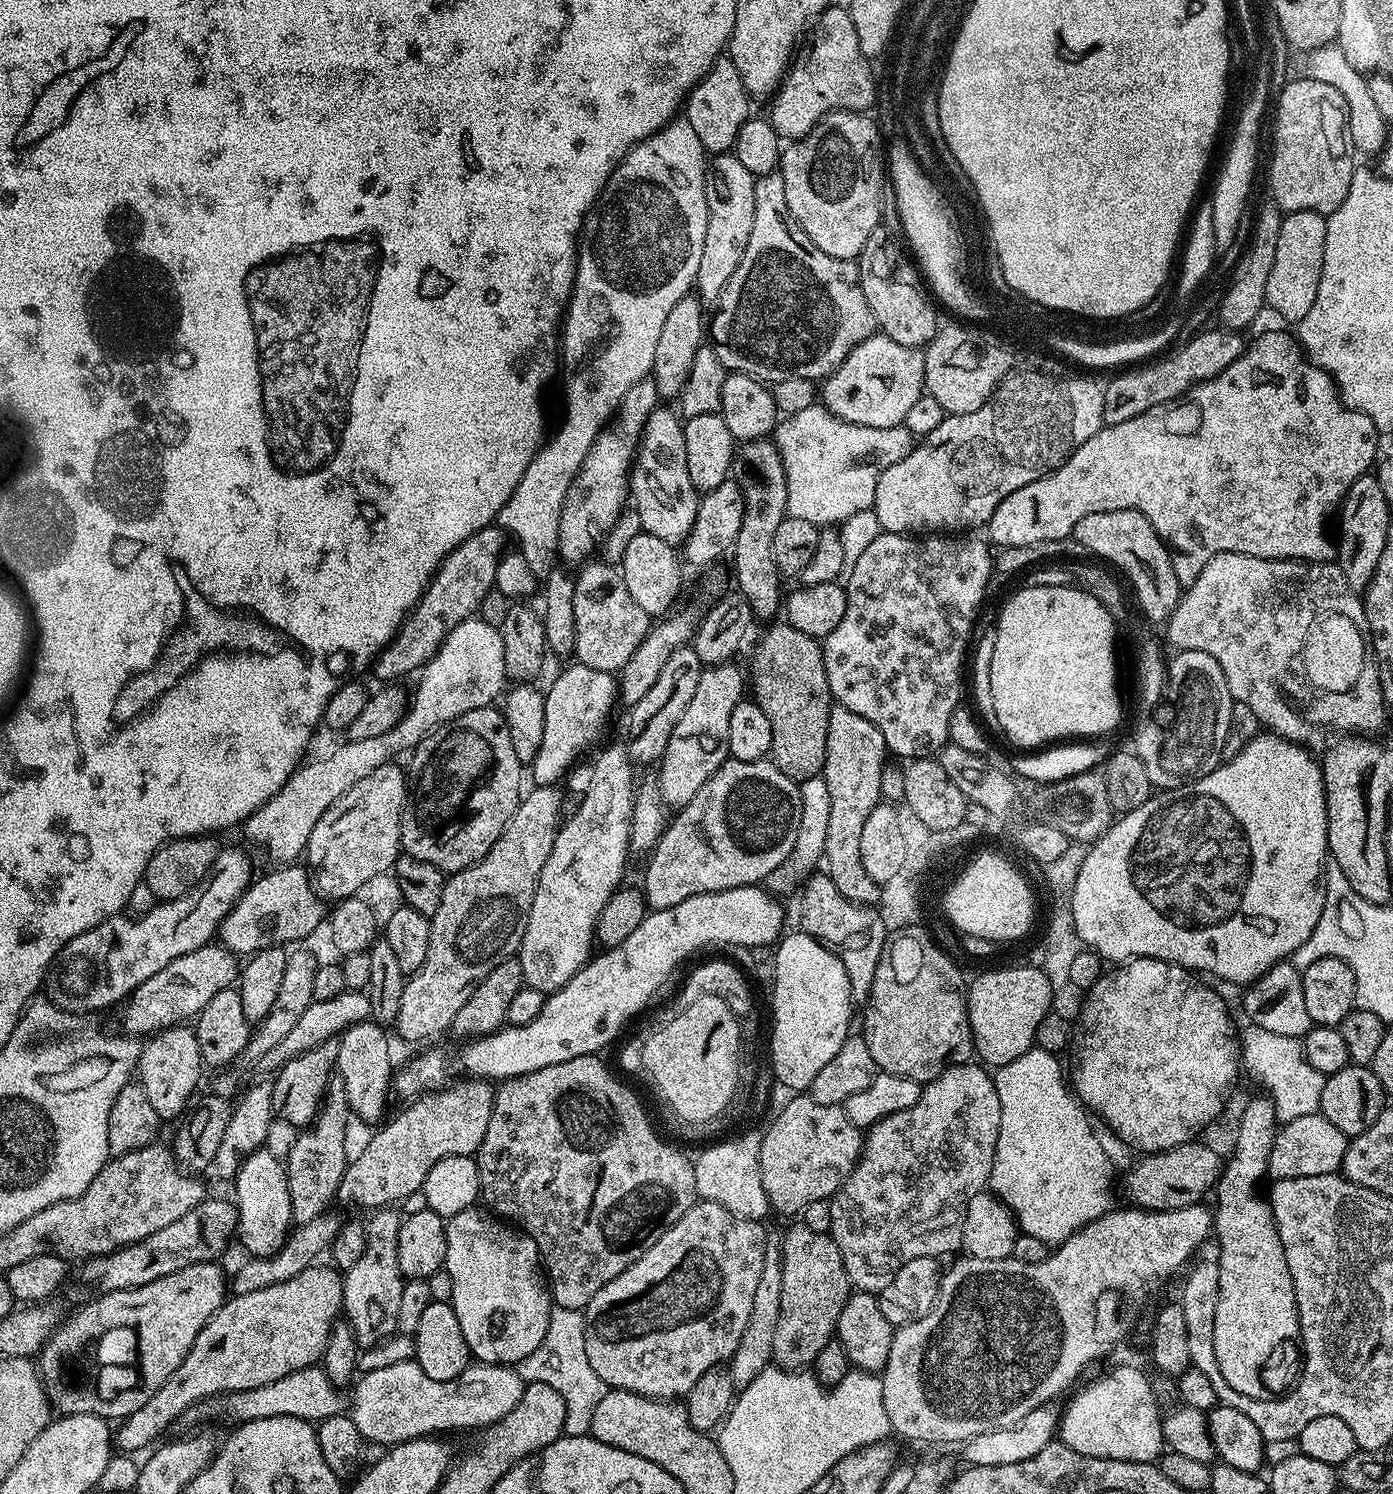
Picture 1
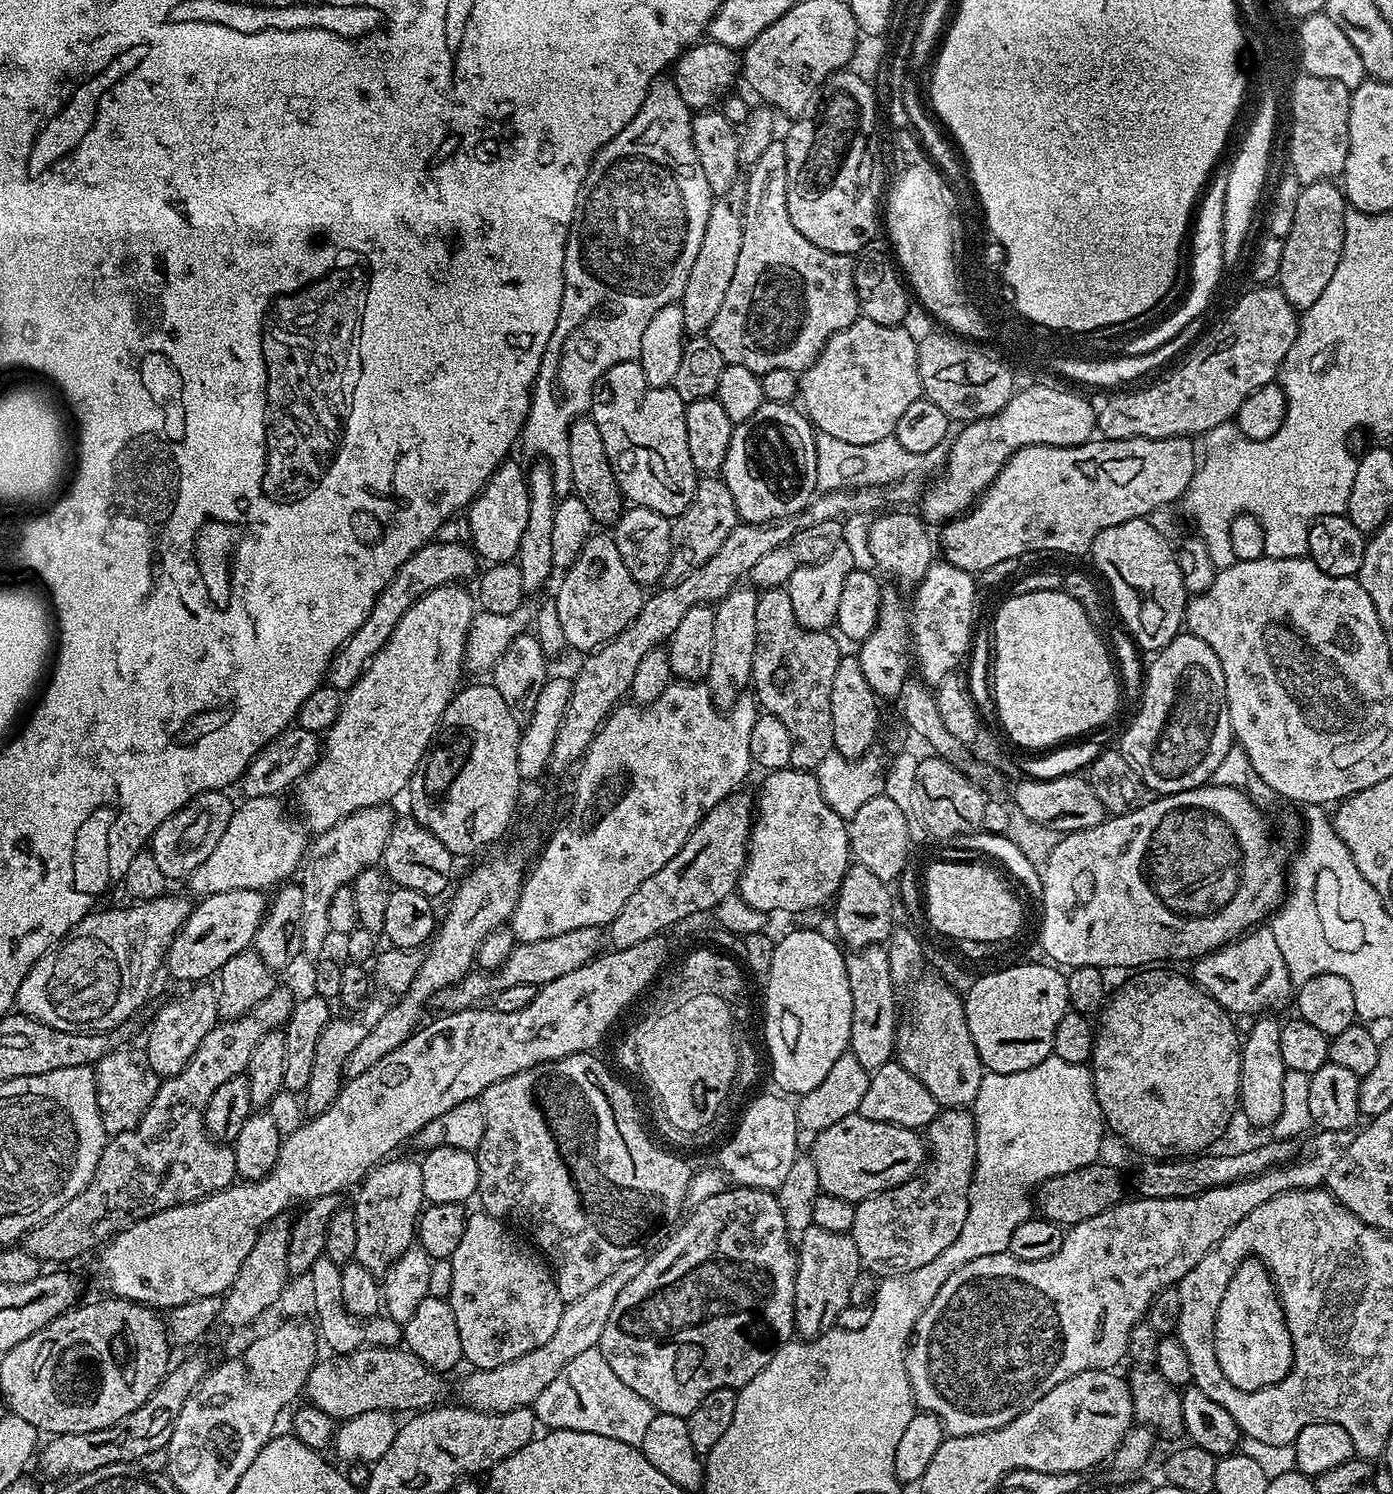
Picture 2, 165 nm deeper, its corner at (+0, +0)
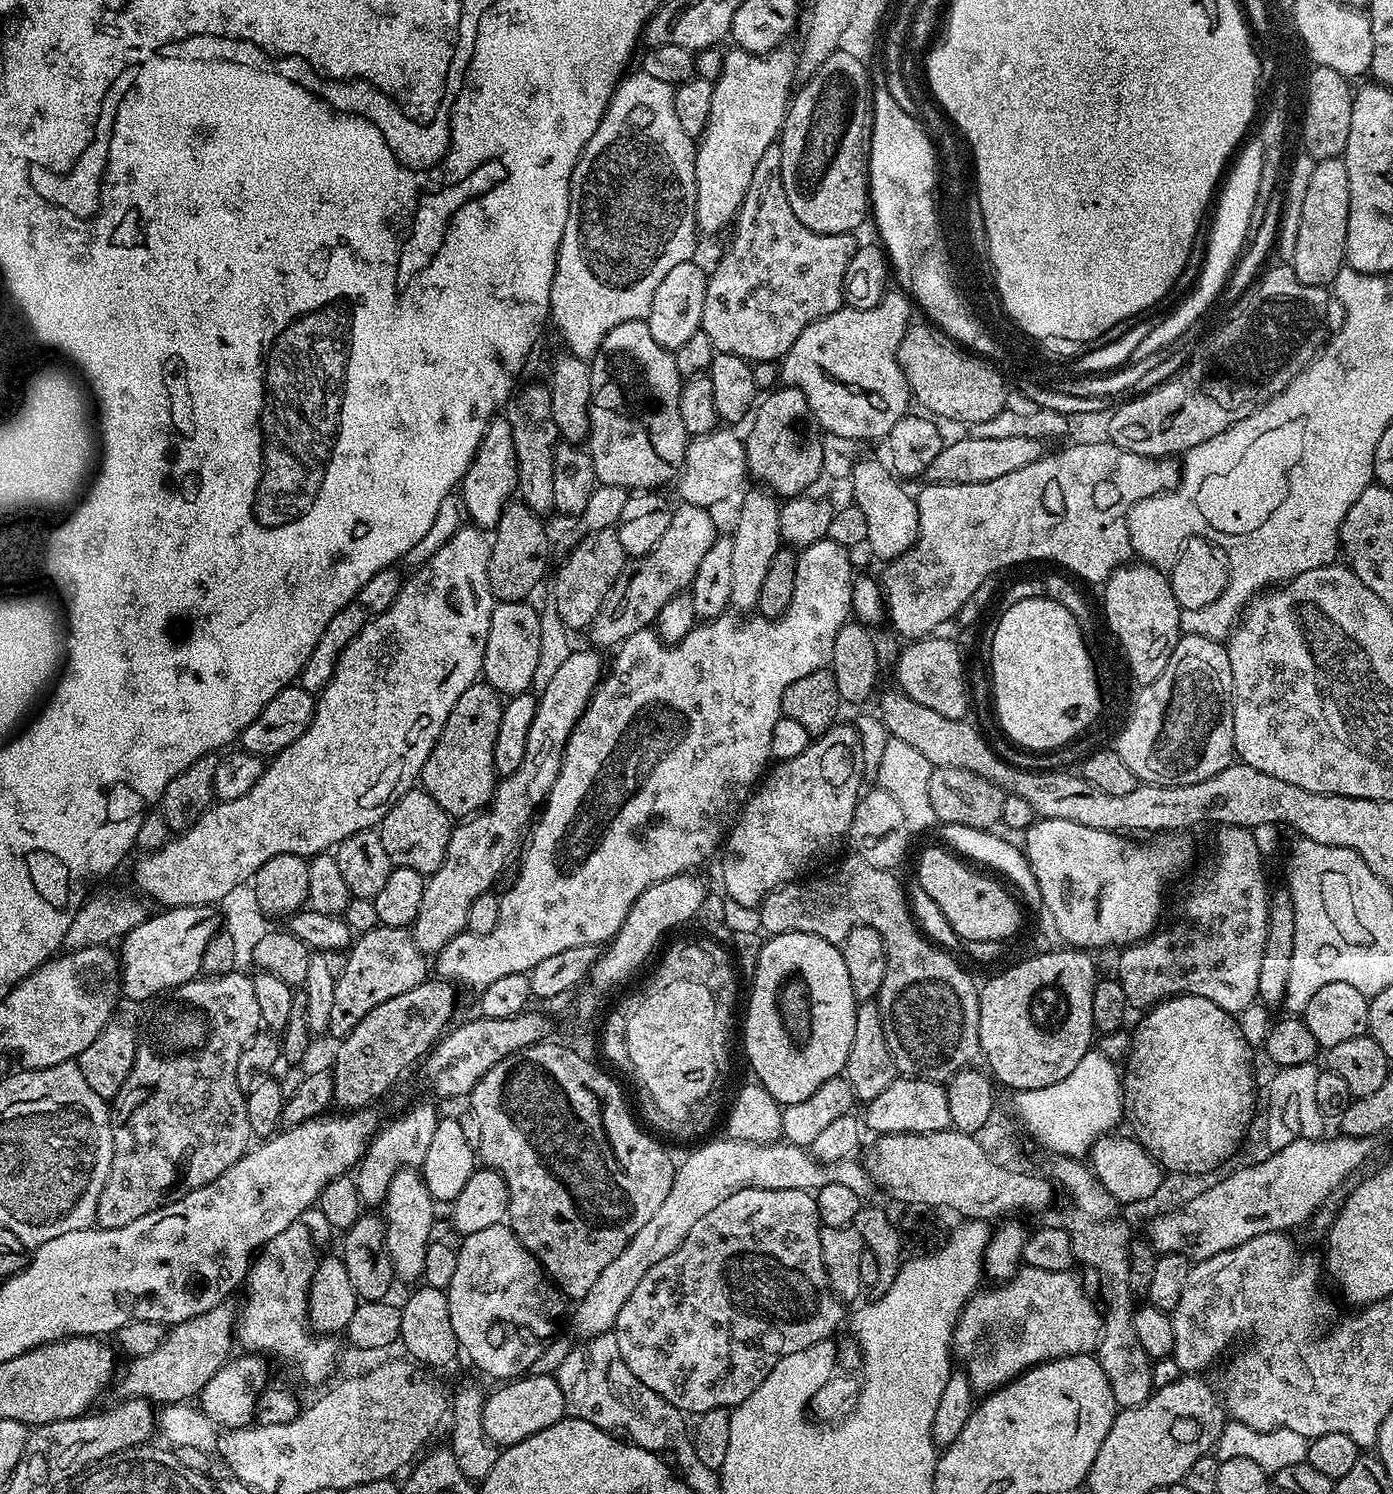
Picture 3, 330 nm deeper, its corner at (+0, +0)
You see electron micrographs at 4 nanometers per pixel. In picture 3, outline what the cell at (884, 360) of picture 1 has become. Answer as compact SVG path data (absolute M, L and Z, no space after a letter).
M903 291L900 292L885 292L882 302L878 302L878 306L870 306L870 310L842 306L834 314L806 326L806 330L798 334L794 346L790 346L790 350L779 361L780 380L803 394L812 411L812 419L827 435L857 442L876 440L879 436L881 439L887 437L894 422L901 420L909 411L908 383L900 369L896 351L902 342L902 334L906 334L913 319L914 304Z

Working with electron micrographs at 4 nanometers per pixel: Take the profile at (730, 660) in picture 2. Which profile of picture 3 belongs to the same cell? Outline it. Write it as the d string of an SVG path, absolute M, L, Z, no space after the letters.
M752 486L744 496L744 505L736 516L736 525L730 529L734 551L730 565L731 585L728 602L733 609L737 608L737 613L751 613L758 602L758 594L762 594L762 582L770 570L770 562L782 546L779 517L780 504L777 497L763 487Z

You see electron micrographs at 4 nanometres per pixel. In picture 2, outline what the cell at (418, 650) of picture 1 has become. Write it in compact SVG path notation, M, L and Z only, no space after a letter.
M433 542L414 550L414 554L410 554L410 558L402 562L398 574L394 574L392 581L378 594L366 622L362 622L362 626L358 626L358 630L354 630L354 634L350 634L350 638L332 656L328 664L327 687L336 688L342 694L352 688L374 654L378 654L390 634L394 634L394 626L402 622L402 614L406 614L406 610L410 610L410 606L414 606L414 602L418 602L418 598L422 598L430 590L447 584L468 582L464 580L473 575L472 580L478 572L476 564L478 565L478 557L475 551L464 542Z

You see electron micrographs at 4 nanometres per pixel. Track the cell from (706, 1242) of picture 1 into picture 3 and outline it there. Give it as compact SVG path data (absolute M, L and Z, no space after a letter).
M765 1188L738 1190L738 1194L730 1194L726 1202L714 1206L710 1214L702 1214L702 1218L693 1226L690 1234L686 1234L682 1246L678 1246L674 1254L662 1258L658 1266L650 1266L650 1270L646 1270L646 1278L642 1278L642 1282L638 1282L638 1286L634 1289L634 1294L626 1298L626 1306L618 1310L614 1331L618 1338L618 1350L622 1350L622 1358L626 1366L630 1366L630 1374L634 1374L638 1382L650 1386L650 1390L654 1390L662 1398L666 1398L666 1402L673 1404L679 1412L699 1414L715 1408L731 1410L746 1398L750 1398L750 1394L754 1394L758 1386L762 1386L766 1374L770 1374L770 1370L774 1370L774 1366L786 1354L798 1354L798 1350L806 1350L806 1346L814 1346L829 1339L833 1335L831 1332L843 1320L845 1323L846 1312L844 1316L845 1305L828 1285L826 1266L822 1262L821 1227L816 1197L806 1190L766 1190Z

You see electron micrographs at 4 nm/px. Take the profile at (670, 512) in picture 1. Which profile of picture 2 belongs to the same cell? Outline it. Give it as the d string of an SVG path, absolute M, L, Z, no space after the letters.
M636 360L618 362L602 374L592 390L590 415L602 434L606 445L606 458L614 470L614 478L625 501L635 507L654 510L658 514L675 518L690 506L694 498L698 473L694 462L690 462L690 445L686 442L685 403L672 387L655 388L646 382L642 366Z

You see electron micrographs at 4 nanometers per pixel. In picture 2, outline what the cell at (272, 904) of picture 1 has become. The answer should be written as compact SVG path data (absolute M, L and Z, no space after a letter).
M230 889L225 893L203 897L199 903L193 907L192 913L188 915L186 922L178 930L174 942L168 947L166 972L168 968L169 974L176 980L204 982L215 977L219 973L220 967L226 962L230 962L230 958L234 958L234 954L238 954L242 949L251 945L266 911L265 893L254 889Z

